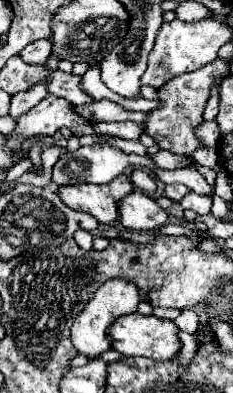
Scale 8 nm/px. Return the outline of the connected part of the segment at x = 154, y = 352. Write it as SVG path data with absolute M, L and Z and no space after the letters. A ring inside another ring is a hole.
M140 313L122 315L110 325L108 335L110 335L110 347L126 357L140 355L140 357L148 357L154 361L168 361L182 347L182 341L178 339L178 327L172 321L158 319L154 315L148 315L148 317Z

